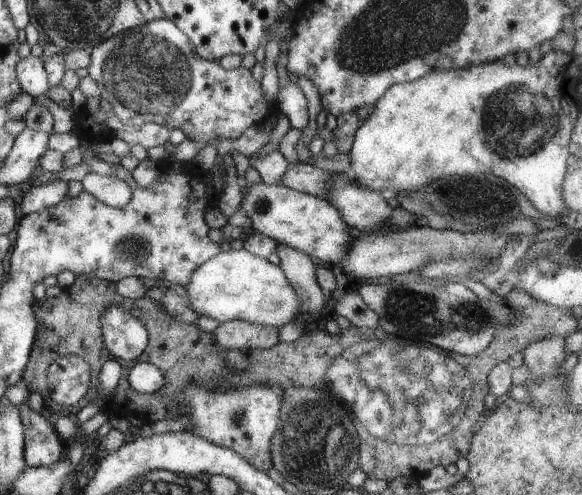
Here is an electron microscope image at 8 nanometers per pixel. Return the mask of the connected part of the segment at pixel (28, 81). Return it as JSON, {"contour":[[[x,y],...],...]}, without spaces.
{"contour":[[[28,56],[17,64],[18,84],[22,92],[33,98],[44,96],[49,91],[47,72],[40,57]]]}

